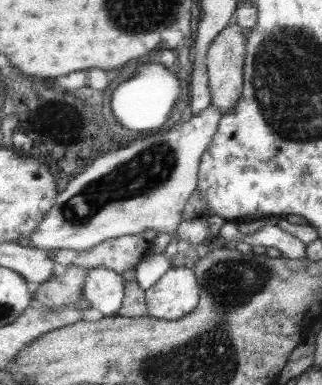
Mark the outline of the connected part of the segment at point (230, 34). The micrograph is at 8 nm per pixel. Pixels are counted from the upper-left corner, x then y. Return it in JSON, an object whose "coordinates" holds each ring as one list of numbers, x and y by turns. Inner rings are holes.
{"coordinates":[[235,19,222,30,222,33,213,39,207,53,207,68,209,73,209,86,213,93,213,104,222,110,224,117,230,117,237,107,239,99,243,96,245,88,245,61,248,55,247,36,244,29]]}

